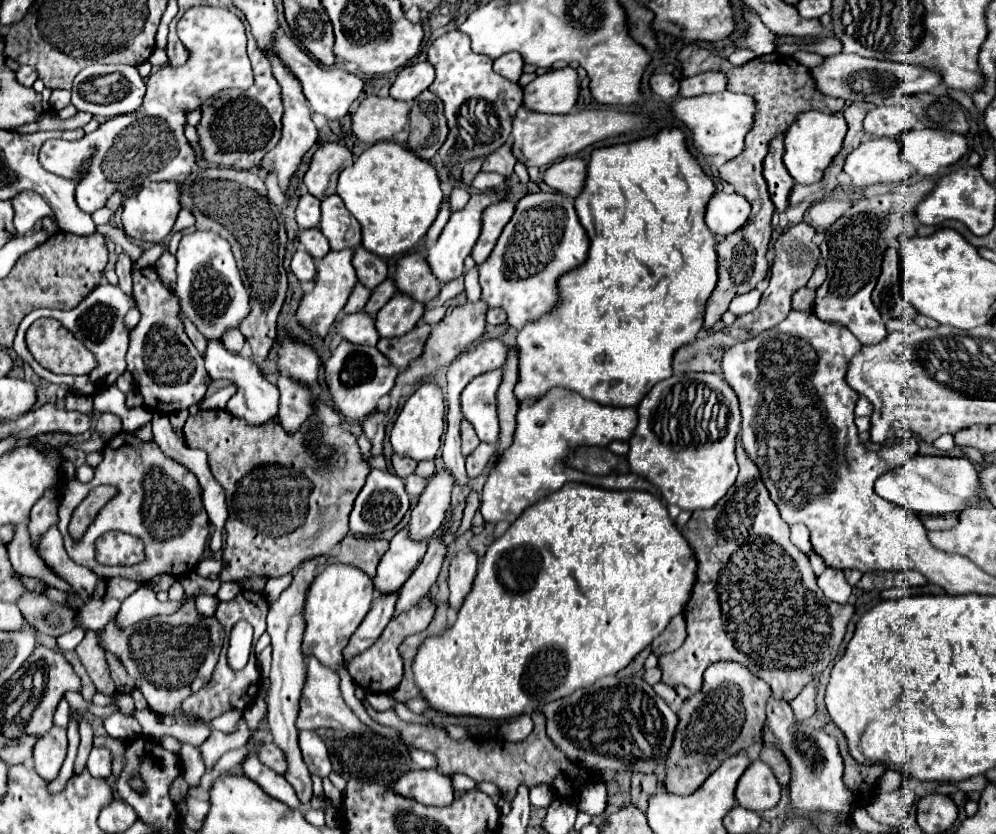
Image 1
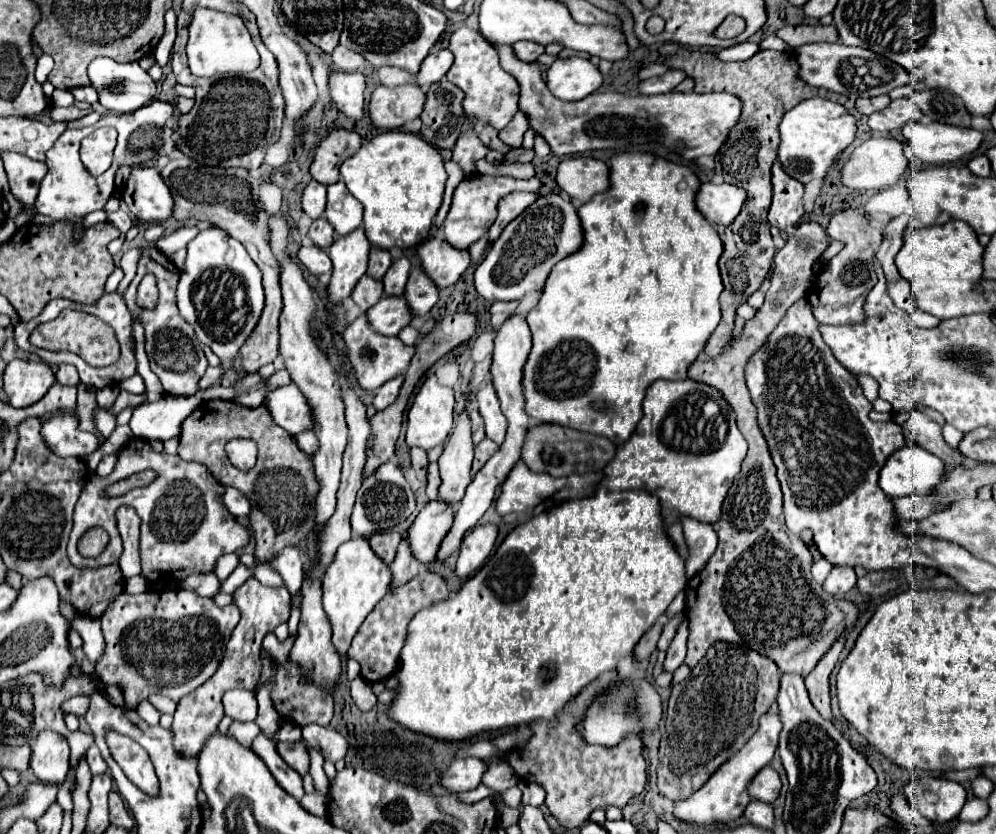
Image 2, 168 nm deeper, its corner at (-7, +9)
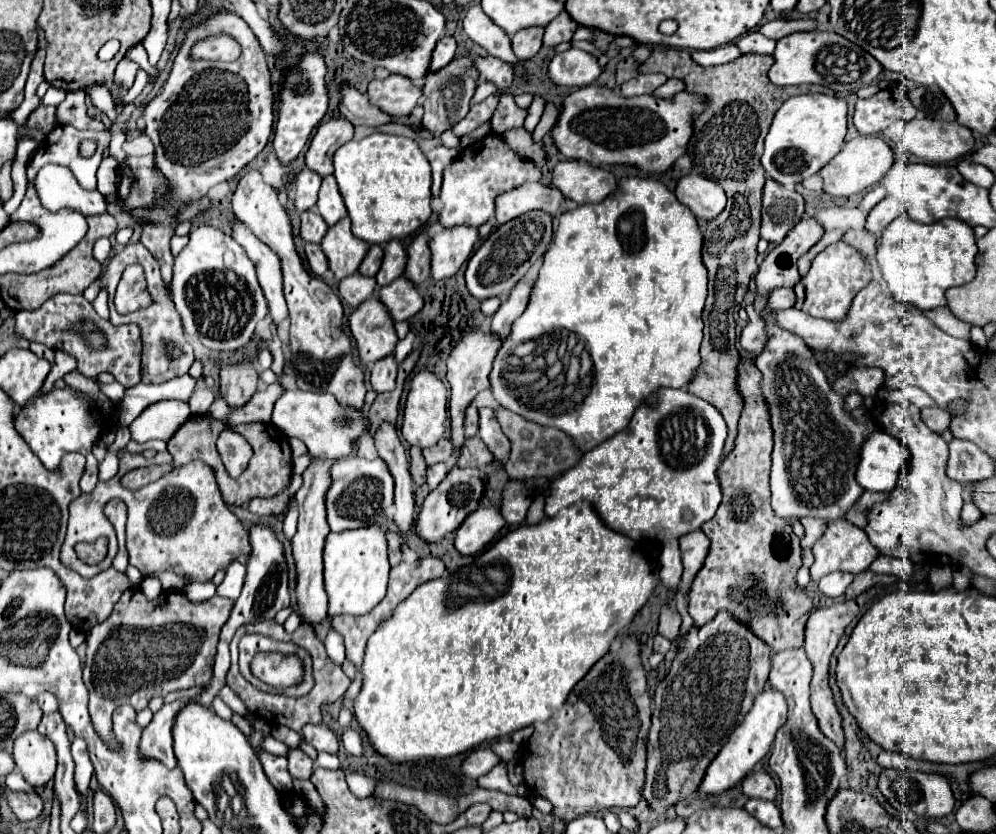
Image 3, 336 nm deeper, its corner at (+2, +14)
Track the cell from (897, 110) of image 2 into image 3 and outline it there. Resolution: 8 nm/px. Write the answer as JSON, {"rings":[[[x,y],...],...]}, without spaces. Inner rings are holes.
{"rings":[[[880,90],[874,98],[858,98],[852,122],[862,136],[872,136],[898,120],[912,120],[916,110],[906,94]]]}

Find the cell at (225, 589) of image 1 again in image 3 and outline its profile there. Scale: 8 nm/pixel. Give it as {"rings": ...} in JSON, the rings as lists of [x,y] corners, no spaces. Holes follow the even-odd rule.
{"rings":[[[162,572],[162,574],[150,574],[150,576],[156,576],[162,582],[164,590],[180,590],[182,586],[186,586],[186,582],[182,578],[176,578],[174,572]]]}

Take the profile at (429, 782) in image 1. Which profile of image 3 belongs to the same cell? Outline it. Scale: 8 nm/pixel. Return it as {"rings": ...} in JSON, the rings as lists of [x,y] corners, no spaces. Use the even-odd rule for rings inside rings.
{"rings":[[[478,748],[468,754],[468,758],[462,762],[462,772],[470,778],[480,778],[488,774],[496,764],[500,764],[500,758],[490,748]]]}

